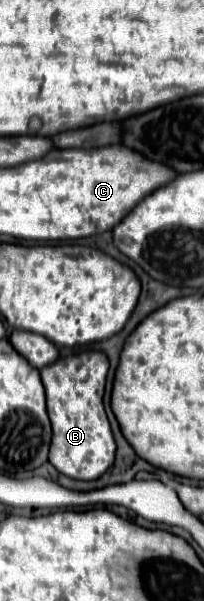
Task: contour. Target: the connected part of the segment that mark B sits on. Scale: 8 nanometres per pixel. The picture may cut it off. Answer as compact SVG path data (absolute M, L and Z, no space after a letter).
M79 351L41 369L47 413L53 427L49 463L71 479L97 479L115 461L115 441L103 409L109 361L103 351Z

